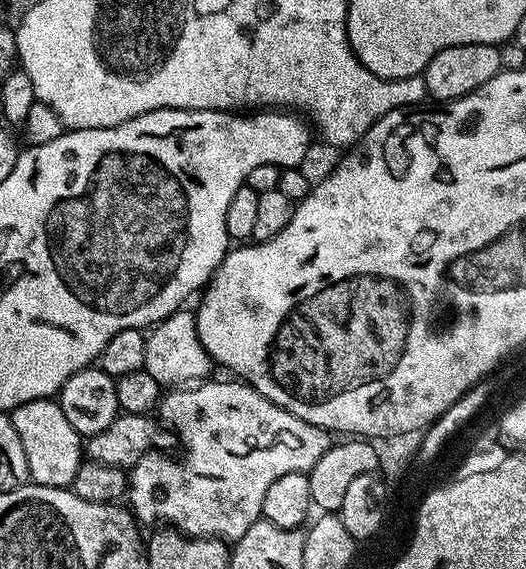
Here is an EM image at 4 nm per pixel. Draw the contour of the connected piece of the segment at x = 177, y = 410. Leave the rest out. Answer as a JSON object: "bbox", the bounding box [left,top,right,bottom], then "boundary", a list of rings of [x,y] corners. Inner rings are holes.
{"bbox":[127,379,331,543],"boundary":[[[240,379],[213,380],[202,380],[192,387],[177,387],[162,396],[160,420],[181,436],[185,454],[178,461],[172,461],[162,451],[143,454],[127,473],[127,505],[142,526],[172,526],[189,537],[215,537],[235,543],[247,535],[247,527],[262,520],[267,487],[283,475],[308,473],[329,450],[331,434],[299,419],[299,415],[291,415],[291,411],[283,411],[283,407],[271,403],[271,399]]]}

